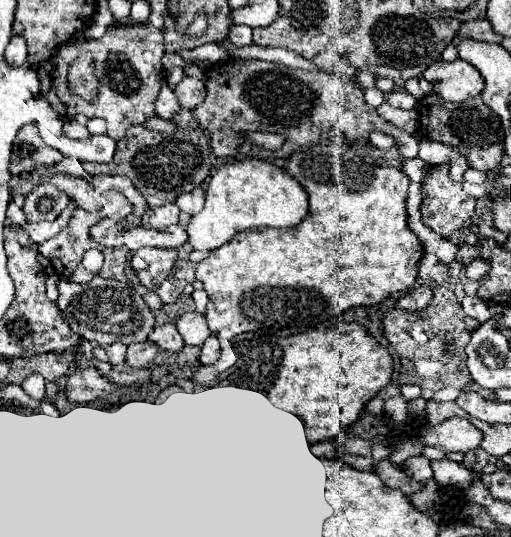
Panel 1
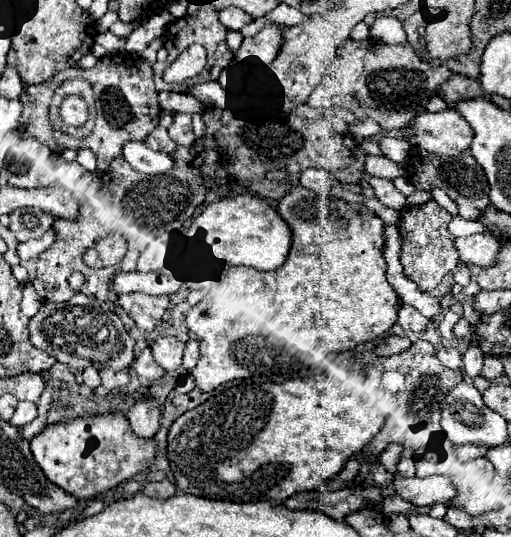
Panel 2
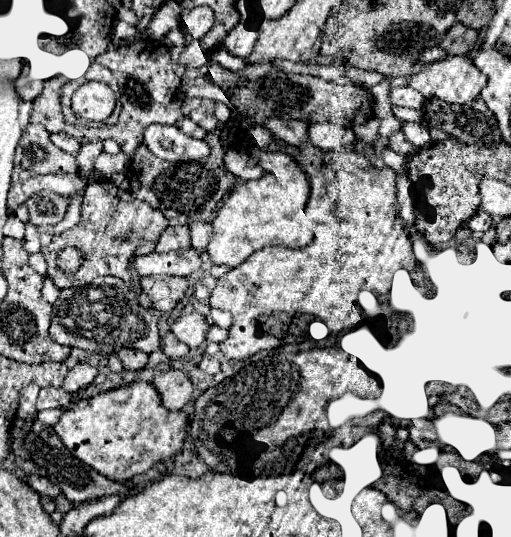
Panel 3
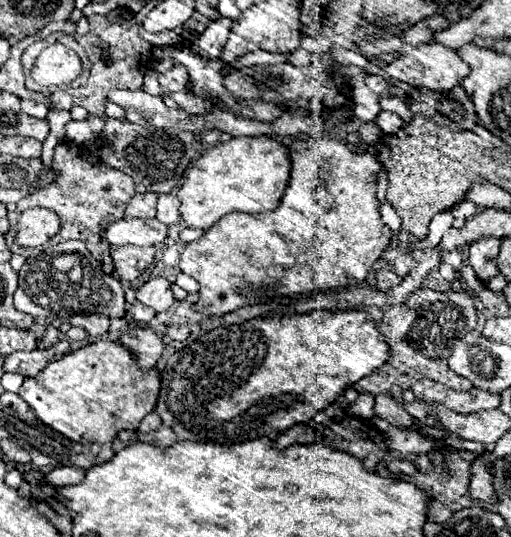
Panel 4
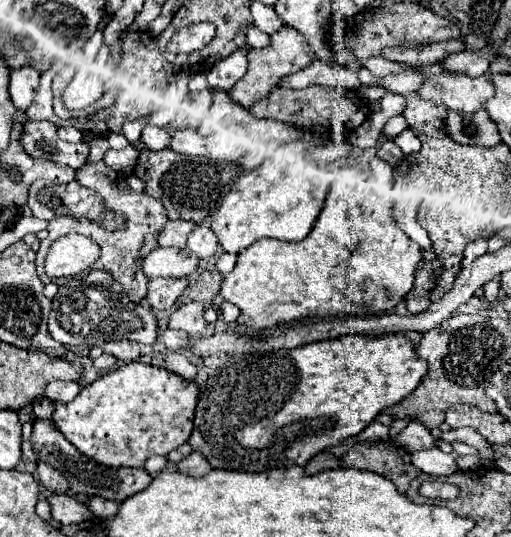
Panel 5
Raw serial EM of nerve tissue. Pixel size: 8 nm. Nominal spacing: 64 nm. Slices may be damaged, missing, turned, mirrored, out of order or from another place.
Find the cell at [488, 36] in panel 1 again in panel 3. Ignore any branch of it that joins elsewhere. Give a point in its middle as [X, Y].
[460, 40]

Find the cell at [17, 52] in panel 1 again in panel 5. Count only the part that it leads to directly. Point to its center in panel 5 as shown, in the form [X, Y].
[23, 83]

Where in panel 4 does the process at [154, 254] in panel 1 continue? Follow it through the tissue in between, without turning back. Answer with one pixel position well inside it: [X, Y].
[129, 263]

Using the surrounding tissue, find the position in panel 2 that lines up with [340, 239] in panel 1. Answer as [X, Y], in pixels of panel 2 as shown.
[321, 283]

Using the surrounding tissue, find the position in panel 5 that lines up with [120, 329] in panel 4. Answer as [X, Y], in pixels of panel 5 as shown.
[153, 355]

